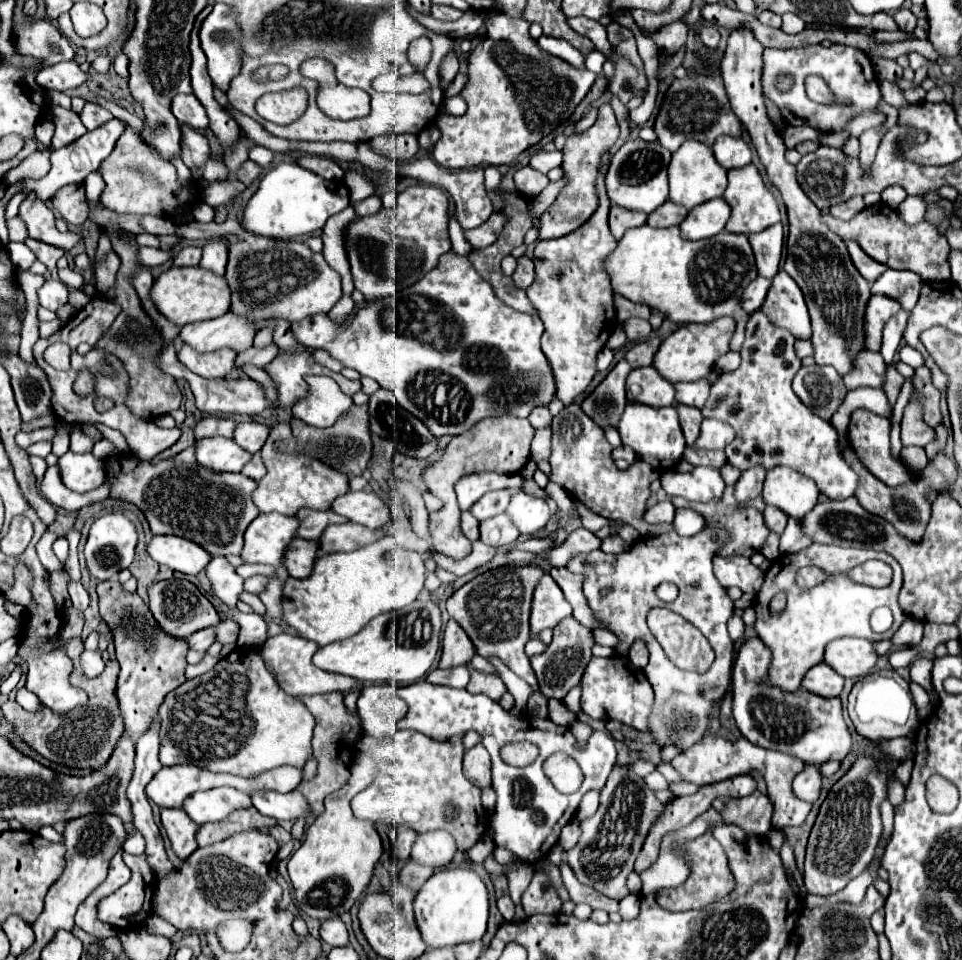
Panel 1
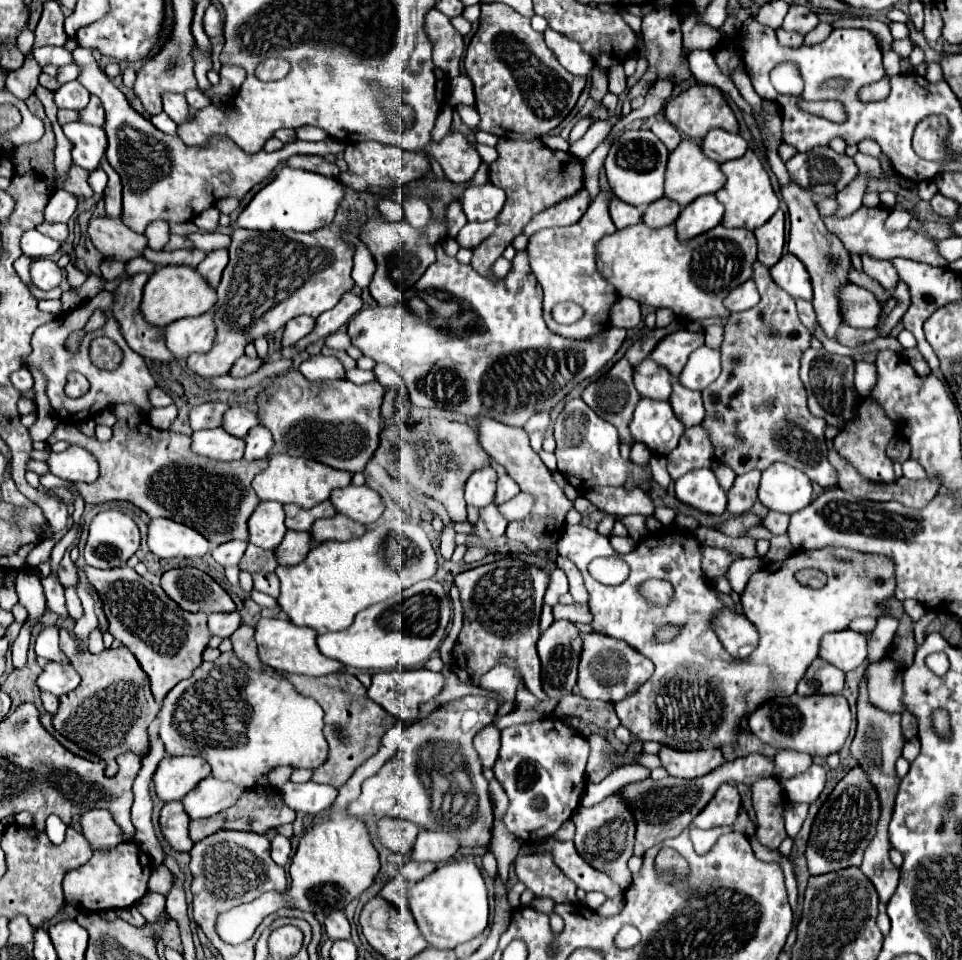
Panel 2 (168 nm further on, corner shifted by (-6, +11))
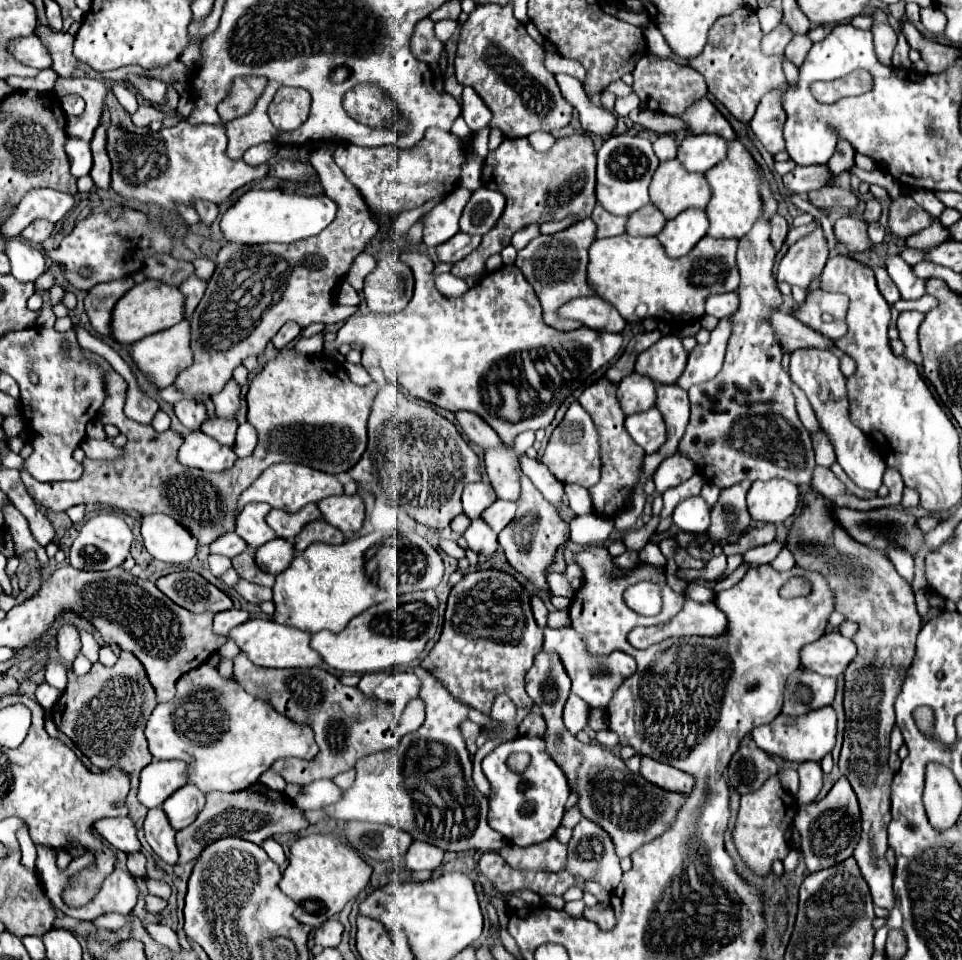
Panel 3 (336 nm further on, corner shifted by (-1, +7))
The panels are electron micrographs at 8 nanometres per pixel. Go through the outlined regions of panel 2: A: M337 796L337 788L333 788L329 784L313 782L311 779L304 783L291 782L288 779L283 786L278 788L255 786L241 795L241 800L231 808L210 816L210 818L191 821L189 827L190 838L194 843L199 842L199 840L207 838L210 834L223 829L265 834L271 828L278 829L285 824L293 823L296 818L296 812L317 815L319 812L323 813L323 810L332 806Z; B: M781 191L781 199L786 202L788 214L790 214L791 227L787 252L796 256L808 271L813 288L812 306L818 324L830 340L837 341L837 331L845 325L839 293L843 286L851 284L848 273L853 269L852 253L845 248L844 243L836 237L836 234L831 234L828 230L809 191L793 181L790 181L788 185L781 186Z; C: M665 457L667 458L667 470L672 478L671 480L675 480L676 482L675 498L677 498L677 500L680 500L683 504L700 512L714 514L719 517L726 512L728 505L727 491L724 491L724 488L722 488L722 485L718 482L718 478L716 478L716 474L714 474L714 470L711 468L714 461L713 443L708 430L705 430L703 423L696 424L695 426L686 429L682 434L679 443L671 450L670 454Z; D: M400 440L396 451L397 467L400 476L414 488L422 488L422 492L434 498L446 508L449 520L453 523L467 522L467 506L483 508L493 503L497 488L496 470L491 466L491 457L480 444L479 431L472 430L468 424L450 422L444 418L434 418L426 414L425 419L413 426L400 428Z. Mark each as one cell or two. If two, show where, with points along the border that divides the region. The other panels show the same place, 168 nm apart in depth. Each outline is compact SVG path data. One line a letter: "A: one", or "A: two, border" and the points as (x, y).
A: two, border (278, 788), (282, 800), (295, 812)
B: one
C: two, border (710, 467), (703, 466), (689, 469), (674, 479)
D: two, border (490, 466), (479, 467), (467, 478), (464, 485), (464, 501), (467, 505)

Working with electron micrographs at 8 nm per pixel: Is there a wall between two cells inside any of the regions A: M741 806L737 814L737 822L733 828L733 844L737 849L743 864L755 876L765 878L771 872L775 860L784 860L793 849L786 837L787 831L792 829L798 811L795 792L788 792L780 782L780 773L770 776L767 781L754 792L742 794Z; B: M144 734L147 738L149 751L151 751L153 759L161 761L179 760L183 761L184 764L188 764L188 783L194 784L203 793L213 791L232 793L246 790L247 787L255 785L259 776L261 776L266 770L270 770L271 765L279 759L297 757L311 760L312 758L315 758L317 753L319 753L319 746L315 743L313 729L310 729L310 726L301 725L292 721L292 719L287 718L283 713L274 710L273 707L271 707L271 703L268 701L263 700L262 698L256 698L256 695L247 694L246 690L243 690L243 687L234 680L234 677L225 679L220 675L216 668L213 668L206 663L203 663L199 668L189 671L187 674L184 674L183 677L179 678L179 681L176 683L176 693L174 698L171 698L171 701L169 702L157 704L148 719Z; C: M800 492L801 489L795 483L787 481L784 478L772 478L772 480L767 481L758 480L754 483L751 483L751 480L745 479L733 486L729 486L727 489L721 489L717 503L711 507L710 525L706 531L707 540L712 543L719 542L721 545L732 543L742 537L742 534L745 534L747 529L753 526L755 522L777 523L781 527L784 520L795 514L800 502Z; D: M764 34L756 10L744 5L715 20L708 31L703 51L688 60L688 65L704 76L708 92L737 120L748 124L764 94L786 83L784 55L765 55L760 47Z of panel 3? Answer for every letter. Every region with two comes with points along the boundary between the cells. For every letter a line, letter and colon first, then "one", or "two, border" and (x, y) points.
A: one
B: one
C: two, border (752, 483), (746, 493), (745, 500), (753, 523)
D: one

